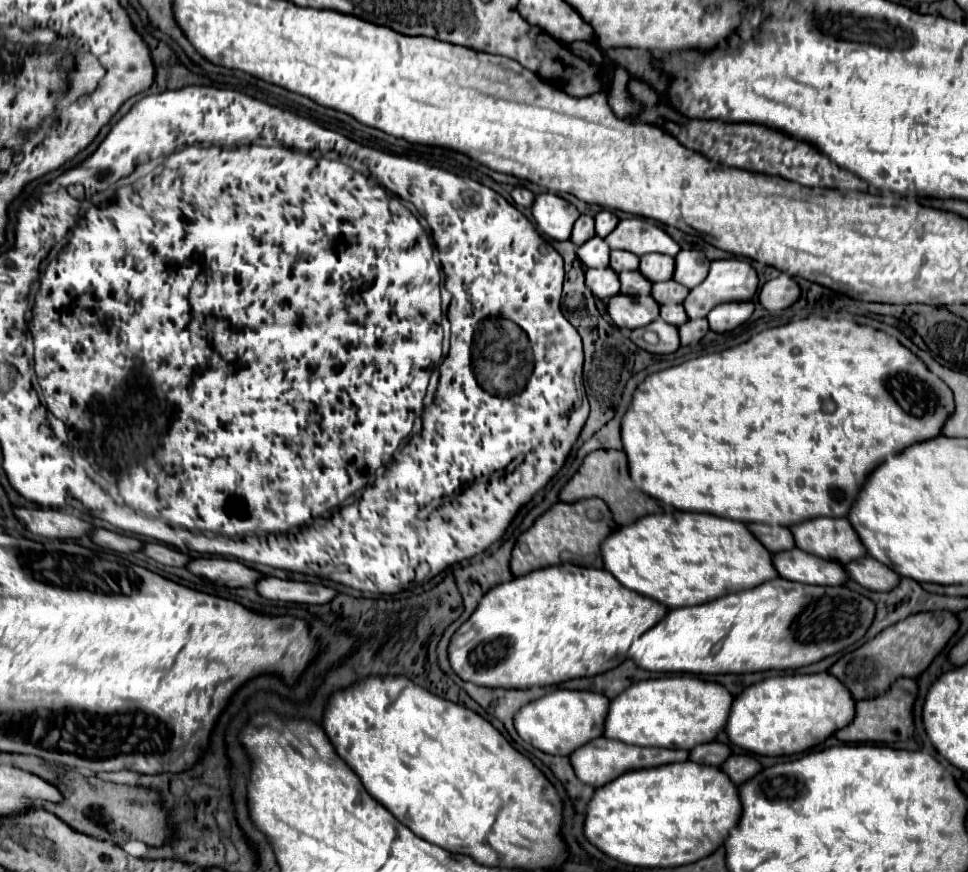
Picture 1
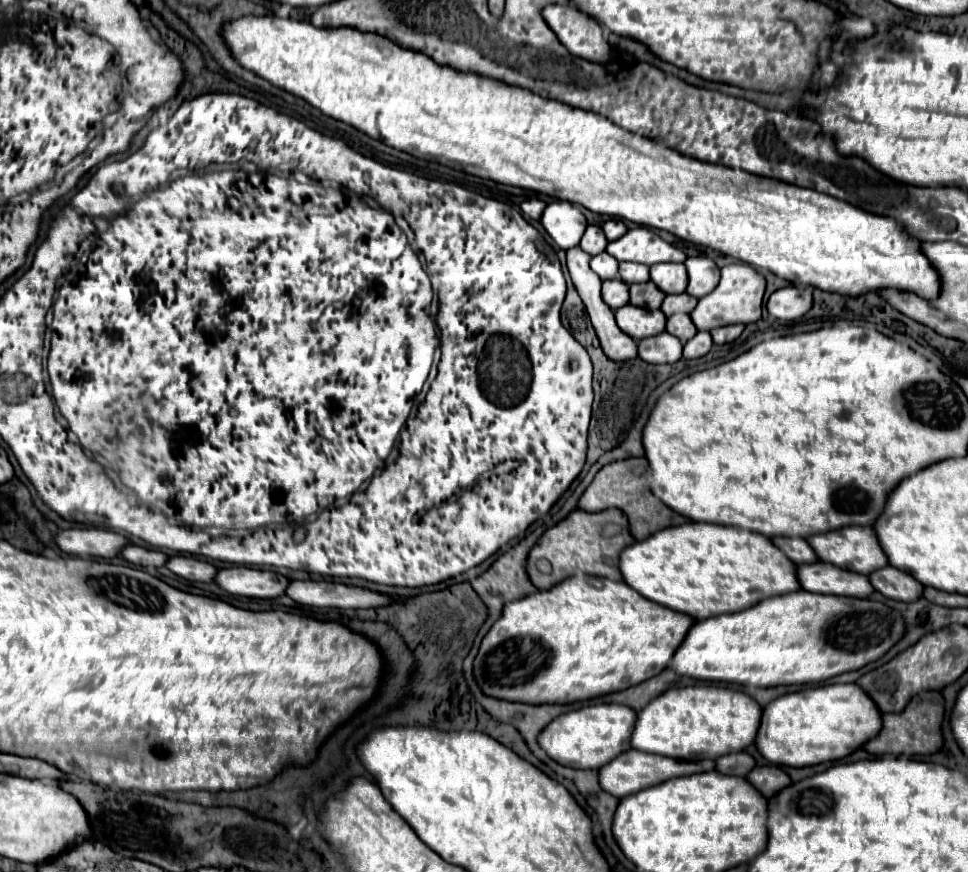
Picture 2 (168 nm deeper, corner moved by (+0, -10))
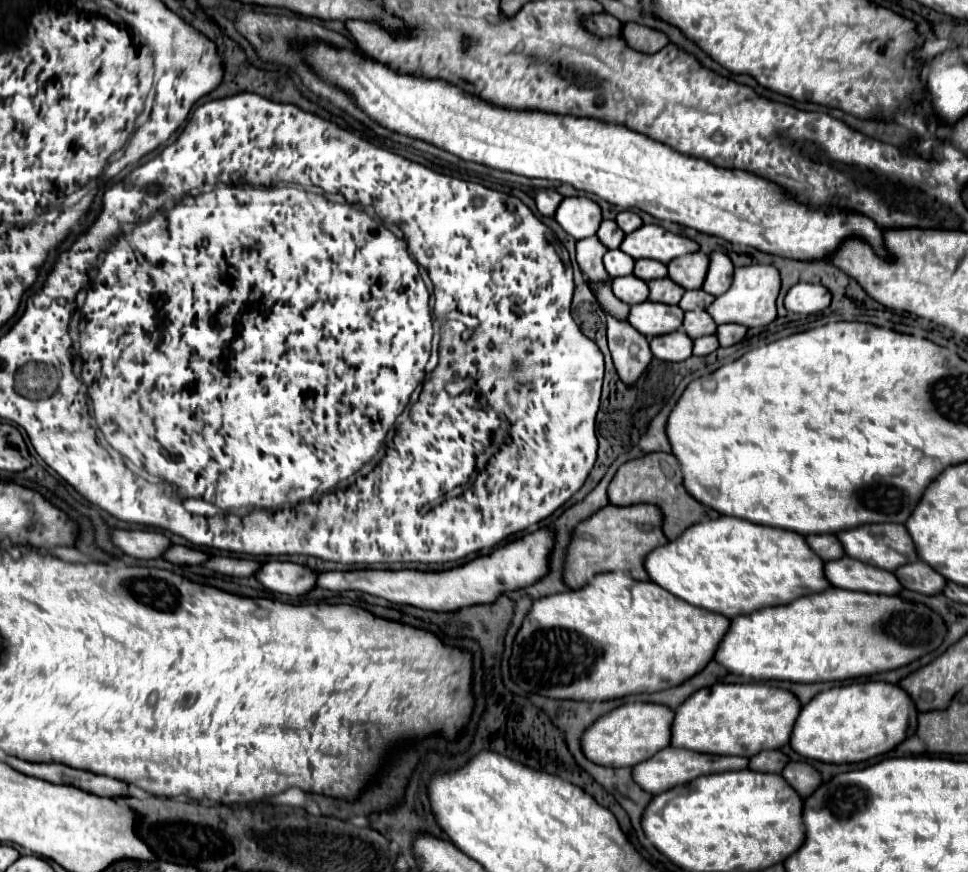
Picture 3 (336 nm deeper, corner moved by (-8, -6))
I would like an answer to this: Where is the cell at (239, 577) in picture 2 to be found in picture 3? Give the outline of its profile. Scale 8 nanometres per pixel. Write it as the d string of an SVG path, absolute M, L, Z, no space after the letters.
M266 562L254 576L264 588L288 596L302 596L316 584L316 572L312 568L292 562Z

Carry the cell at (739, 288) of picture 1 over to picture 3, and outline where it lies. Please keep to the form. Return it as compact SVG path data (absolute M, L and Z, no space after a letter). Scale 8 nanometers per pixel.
M750 264L734 270L734 282L728 292L718 296L706 312L712 314L716 324L742 324L742 326L766 326L776 318L776 298L780 292L780 276L774 266Z

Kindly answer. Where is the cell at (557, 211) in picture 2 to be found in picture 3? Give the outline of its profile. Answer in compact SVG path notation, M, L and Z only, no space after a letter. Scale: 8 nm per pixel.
M576 196L576 198L564 198L554 218L564 228L566 234L570 234L574 240L582 240L596 234L602 222L602 212L600 206L590 198Z

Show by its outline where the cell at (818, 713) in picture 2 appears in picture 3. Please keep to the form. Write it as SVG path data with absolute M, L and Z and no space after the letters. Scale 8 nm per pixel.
M864 682L822 690L800 708L790 734L790 748L810 760L846 764L890 752L916 730L916 708L896 684Z

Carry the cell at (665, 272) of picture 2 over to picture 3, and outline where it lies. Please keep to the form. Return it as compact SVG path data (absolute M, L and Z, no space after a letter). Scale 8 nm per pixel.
M704 252L680 256L668 264L668 278L686 290L702 288L708 270L708 256Z

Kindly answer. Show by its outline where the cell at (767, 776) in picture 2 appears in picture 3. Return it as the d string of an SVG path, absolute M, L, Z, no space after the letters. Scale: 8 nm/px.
M790 762L782 770L784 780L804 798L804 794L812 794L816 786L820 786L820 774L806 762Z

